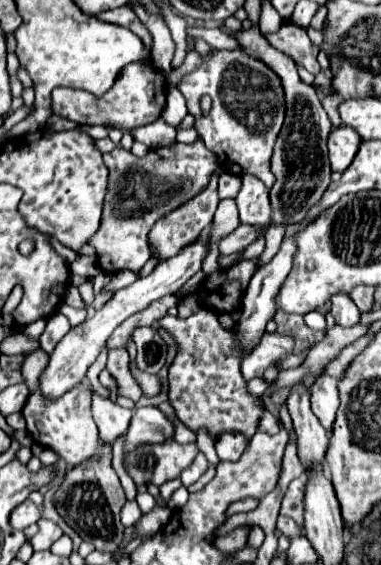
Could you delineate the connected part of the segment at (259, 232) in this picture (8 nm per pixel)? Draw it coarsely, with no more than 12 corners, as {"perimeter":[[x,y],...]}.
{"perimeter":[[238,225],[220,239],[218,249],[230,255],[264,235],[264,227]]}

